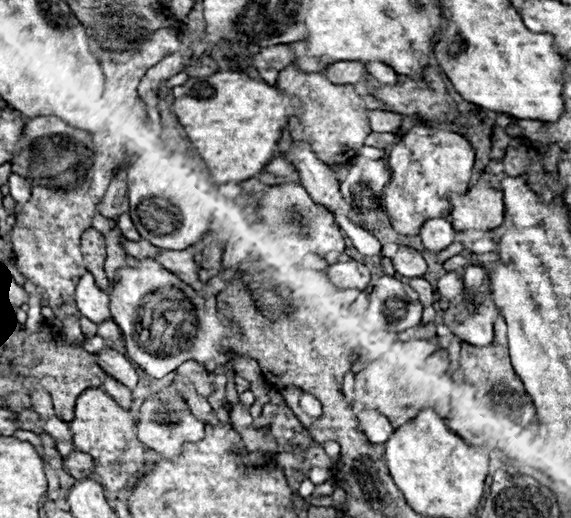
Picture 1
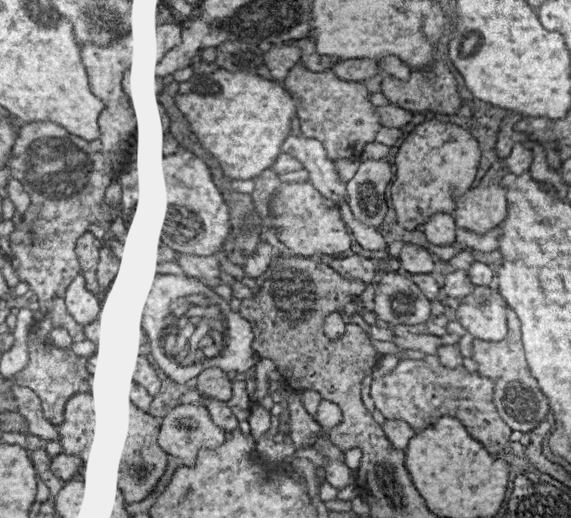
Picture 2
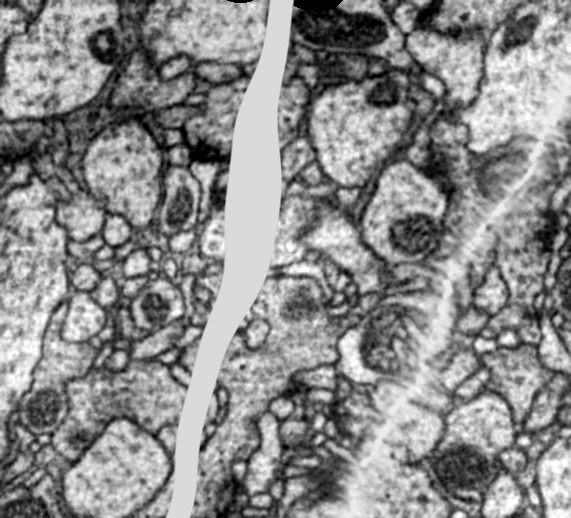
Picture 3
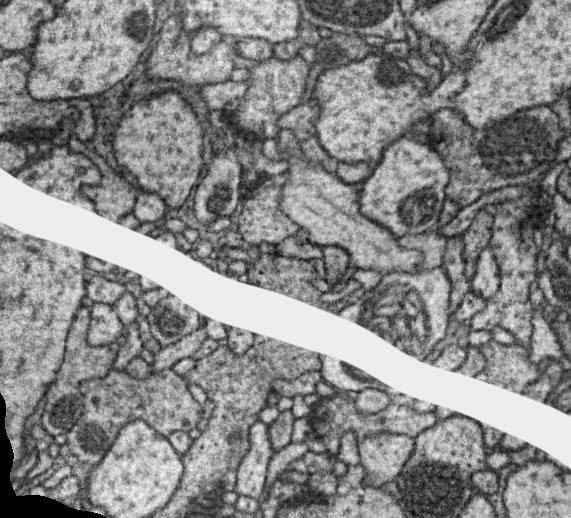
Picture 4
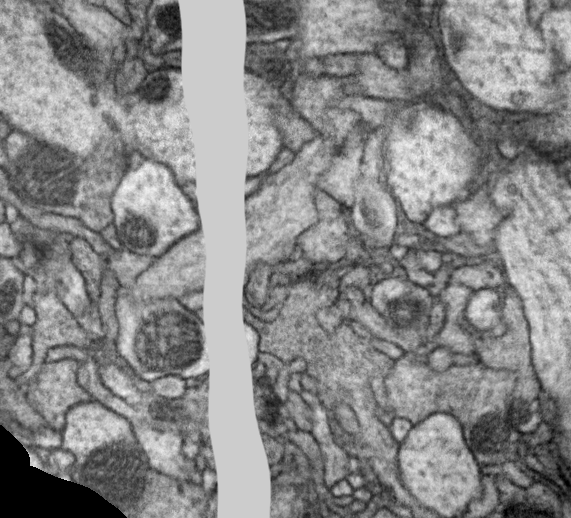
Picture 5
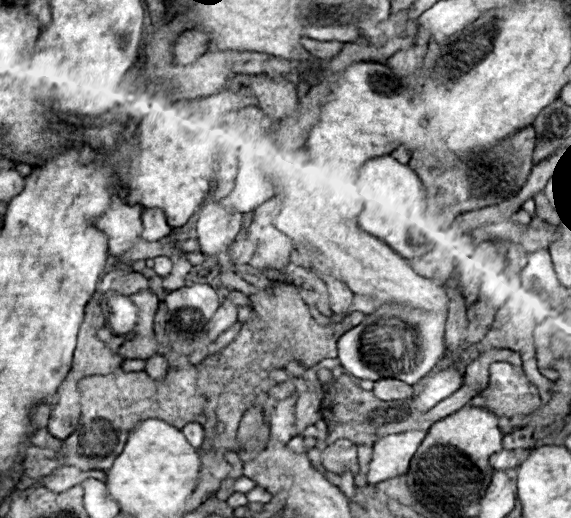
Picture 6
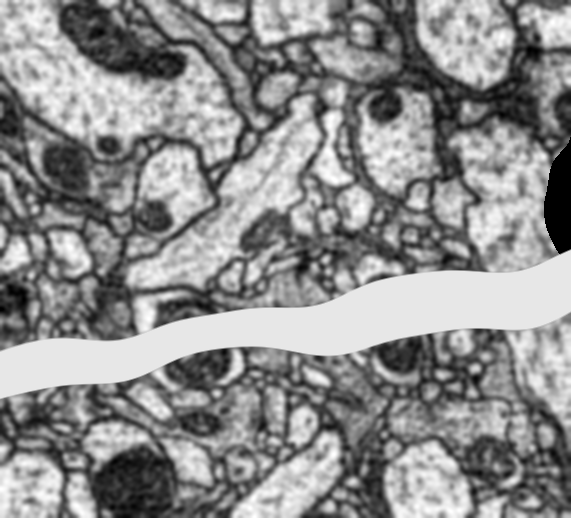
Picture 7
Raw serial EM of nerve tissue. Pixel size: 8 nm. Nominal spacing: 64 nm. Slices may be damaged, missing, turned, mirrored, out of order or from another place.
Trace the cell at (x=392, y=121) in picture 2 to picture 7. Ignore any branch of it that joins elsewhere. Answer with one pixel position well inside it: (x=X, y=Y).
(x=333, y=92)

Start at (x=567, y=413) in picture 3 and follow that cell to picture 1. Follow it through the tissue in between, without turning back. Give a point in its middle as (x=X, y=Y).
(x=28, y=421)

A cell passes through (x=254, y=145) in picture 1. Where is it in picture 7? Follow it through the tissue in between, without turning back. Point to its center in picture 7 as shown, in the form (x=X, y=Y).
(x=69, y=61)

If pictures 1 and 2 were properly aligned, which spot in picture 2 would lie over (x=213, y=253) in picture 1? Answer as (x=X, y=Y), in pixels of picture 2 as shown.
(x=237, y=259)

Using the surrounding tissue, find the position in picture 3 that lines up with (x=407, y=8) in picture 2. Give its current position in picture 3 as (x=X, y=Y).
(x=165, y=12)

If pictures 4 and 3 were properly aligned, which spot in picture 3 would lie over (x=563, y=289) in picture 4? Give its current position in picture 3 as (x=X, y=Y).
(x=570, y=301)

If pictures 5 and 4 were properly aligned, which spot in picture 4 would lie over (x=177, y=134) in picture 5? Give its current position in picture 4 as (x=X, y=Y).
(x=372, y=118)

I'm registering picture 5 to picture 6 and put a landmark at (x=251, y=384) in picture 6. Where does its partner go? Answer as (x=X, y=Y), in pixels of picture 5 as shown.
(x=340, y=379)

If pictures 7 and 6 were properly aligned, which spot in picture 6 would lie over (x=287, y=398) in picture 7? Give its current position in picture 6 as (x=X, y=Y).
(x=296, y=385)

